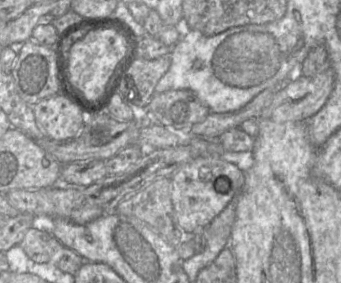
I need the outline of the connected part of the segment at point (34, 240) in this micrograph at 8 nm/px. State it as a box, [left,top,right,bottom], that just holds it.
[19,228,65,263]

